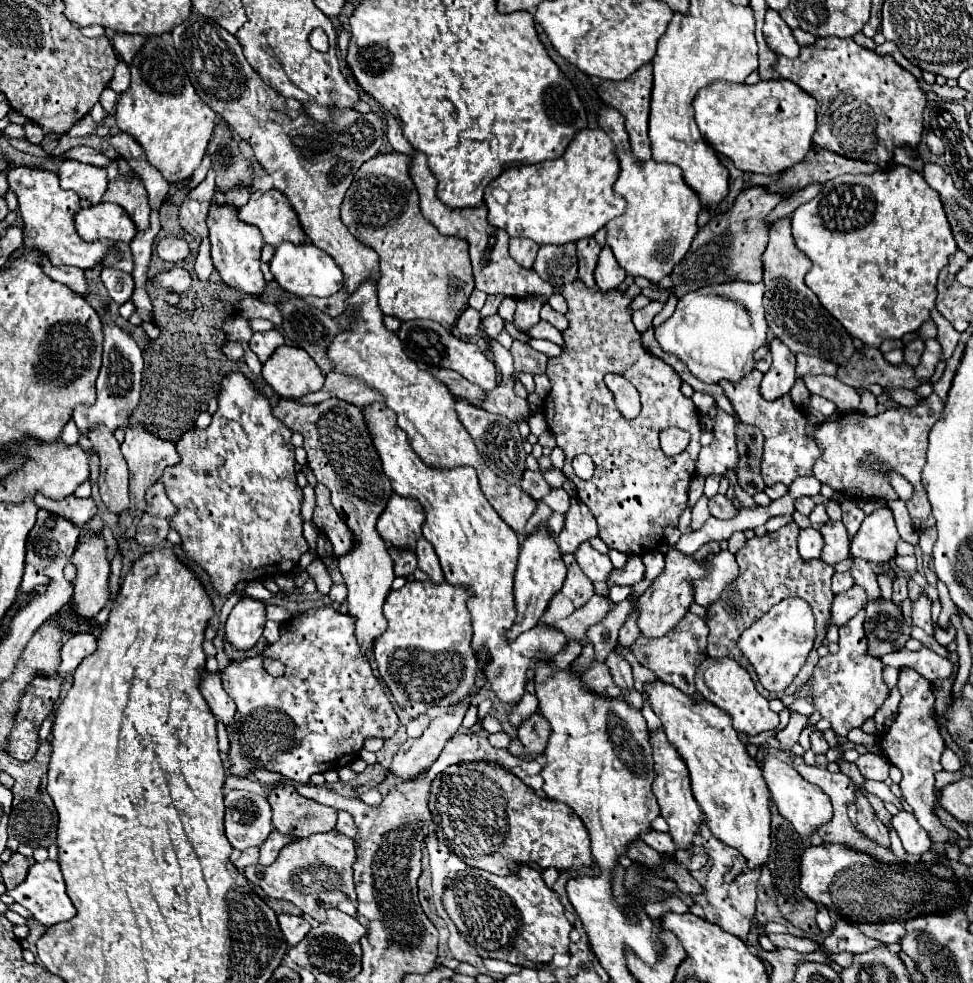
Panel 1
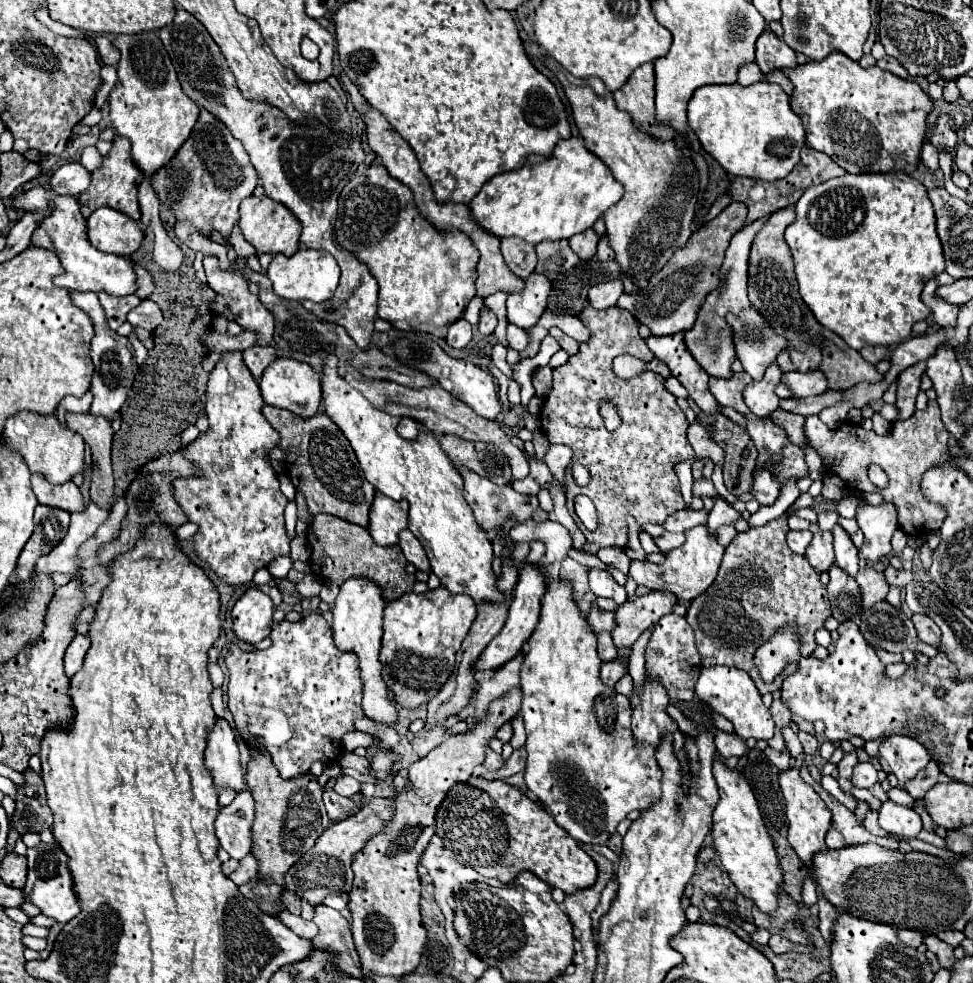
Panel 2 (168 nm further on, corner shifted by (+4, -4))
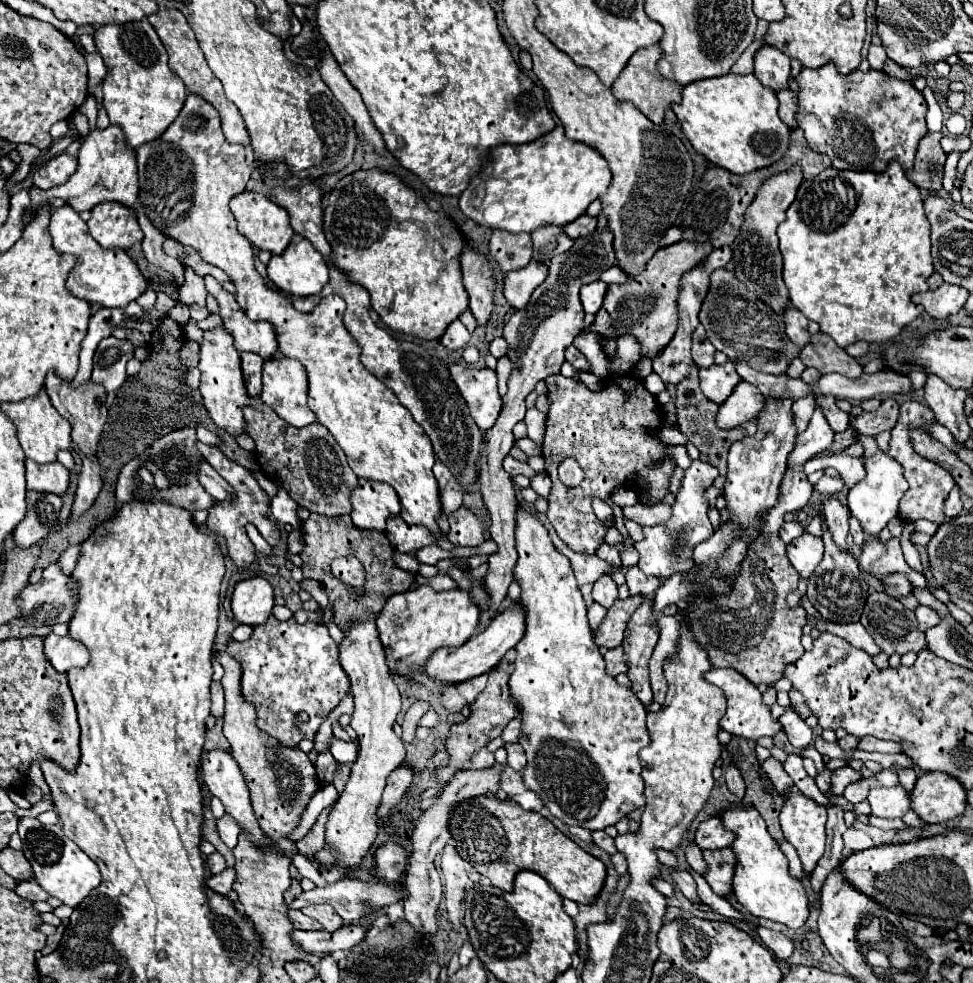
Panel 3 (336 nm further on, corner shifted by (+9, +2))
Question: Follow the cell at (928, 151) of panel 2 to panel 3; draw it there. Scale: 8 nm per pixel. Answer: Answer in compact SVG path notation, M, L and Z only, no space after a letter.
M940 132L926 134L920 140L914 168L906 172L908 180L914 182L920 190L926 190L928 194L936 194L942 188L946 152L940 148L940 138Z

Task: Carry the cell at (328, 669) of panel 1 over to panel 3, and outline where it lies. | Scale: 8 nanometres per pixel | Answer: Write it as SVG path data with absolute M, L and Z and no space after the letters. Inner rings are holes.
M274 616L254 628L254 634L246 642L228 642L228 652L242 664L242 694L246 700L266 700L266 712L258 718L258 728L276 740L280 740L288 748L296 748L300 740L314 740L320 724L328 718L328 714L338 706L338 702L348 694L350 680L340 666L338 660L338 646L330 638L328 628L318 622L298 624L294 618L288 622L280 622ZM306 712L310 720L306 724L296 722L296 716Z

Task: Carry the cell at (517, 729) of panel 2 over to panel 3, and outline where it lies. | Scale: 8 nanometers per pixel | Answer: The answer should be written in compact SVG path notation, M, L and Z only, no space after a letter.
M506 744L506 752L508 752L508 766L516 772L522 772L526 766L526 756L522 752L520 744Z

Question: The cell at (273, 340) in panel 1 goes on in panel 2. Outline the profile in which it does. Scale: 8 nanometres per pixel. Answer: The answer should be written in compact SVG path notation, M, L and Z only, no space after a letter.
M251 346L247 350L243 350L243 360L247 364L247 368L251 370L253 378L259 380L263 370L277 358L277 350L273 346Z

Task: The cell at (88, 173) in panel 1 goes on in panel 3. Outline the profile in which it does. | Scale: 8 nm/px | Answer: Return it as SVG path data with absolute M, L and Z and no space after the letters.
M70 154L54 156L50 162L46 162L42 168L38 168L34 172L32 186L40 188L40 190L48 190L58 184L64 184L74 174L76 166L78 166L78 160Z

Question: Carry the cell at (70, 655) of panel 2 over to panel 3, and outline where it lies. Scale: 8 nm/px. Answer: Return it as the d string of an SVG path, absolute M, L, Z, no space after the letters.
M48 634L44 638L44 652L56 672L68 672L70 668L84 668L88 664L88 650L70 636Z

